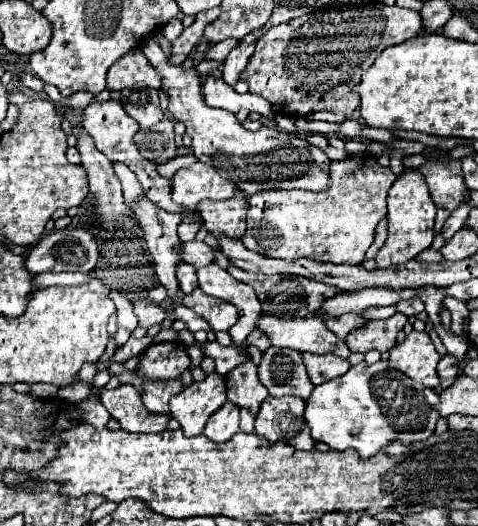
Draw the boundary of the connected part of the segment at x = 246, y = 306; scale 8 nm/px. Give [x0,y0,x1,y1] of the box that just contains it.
[197,264,265,346]

